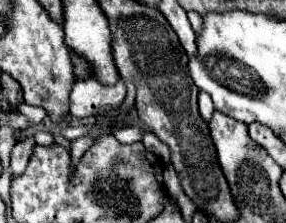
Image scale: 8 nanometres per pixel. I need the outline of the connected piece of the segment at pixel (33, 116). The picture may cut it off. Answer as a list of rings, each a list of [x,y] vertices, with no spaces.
[[[25,101],[19,104],[17,111],[25,115],[32,126],[38,125],[47,115],[45,109],[42,107],[33,107],[28,105]]]

